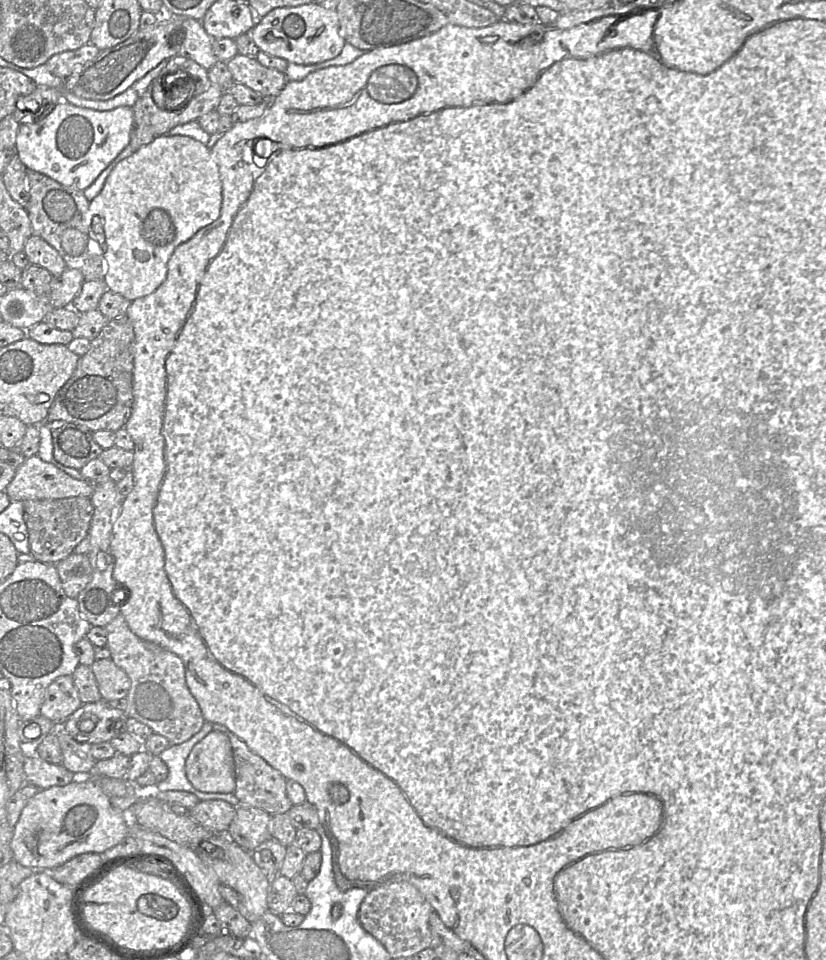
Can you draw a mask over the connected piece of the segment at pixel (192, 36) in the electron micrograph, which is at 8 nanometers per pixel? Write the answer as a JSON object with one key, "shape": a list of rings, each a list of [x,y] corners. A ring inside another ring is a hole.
{"shape":[[[184,18],[183,28],[185,39],[178,55],[189,58],[206,70],[210,70],[218,61],[212,49],[211,36],[205,31],[202,22],[194,18]]]}

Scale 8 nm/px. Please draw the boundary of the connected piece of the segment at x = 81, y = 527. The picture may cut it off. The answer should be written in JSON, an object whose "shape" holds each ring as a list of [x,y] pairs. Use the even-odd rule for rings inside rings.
{"shape":[[[88,497],[26,500],[24,520],[28,529],[31,554],[37,561],[57,565],[72,554],[89,532],[94,506]]]}

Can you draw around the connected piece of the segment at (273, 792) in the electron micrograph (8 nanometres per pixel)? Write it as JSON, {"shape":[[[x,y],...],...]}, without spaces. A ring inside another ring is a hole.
{"shape":[[[213,723],[212,728],[227,735],[231,742],[236,782],[233,794],[239,800],[240,805],[263,809],[271,816],[286,813],[292,807],[292,803],[287,795],[286,779],[284,776],[269,765],[263,758],[252,752],[248,746],[227,727]]]}

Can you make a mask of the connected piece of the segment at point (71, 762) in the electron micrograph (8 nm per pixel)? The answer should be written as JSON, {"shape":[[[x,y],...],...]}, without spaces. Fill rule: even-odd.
{"shape":[[[62,725],[56,727],[55,733],[63,756],[62,765],[75,773],[76,778],[88,775],[97,761],[91,754],[91,744],[74,740],[62,730]]]}

